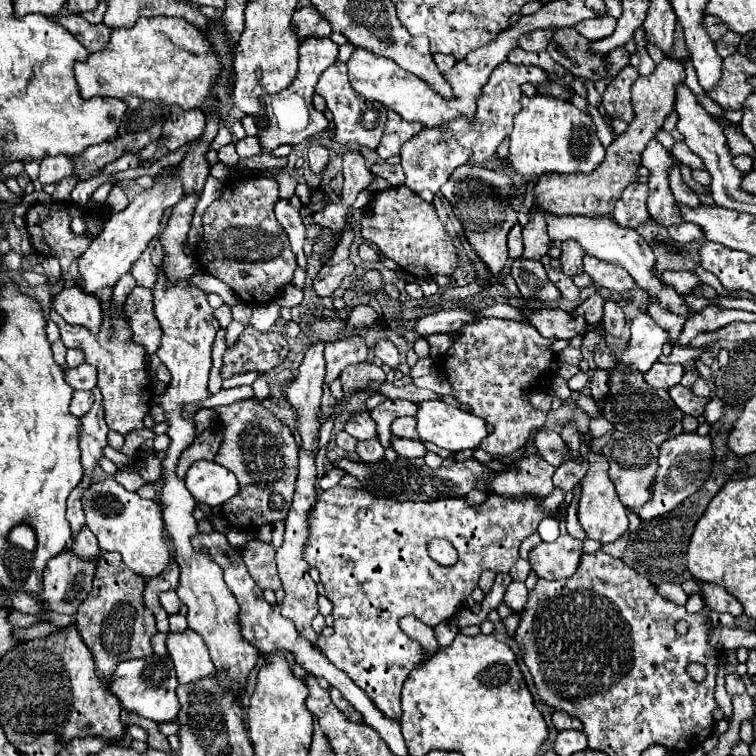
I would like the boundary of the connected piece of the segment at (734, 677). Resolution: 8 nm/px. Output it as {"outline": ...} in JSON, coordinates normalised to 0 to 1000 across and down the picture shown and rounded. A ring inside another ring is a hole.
{"outline":[[[970,889],[970,892],[962,894],[962,915],[967,921],[975,921],[975,918],[983,918],[985,915],[985,905],[983,905],[983,899],[980,899],[978,892]]]}

